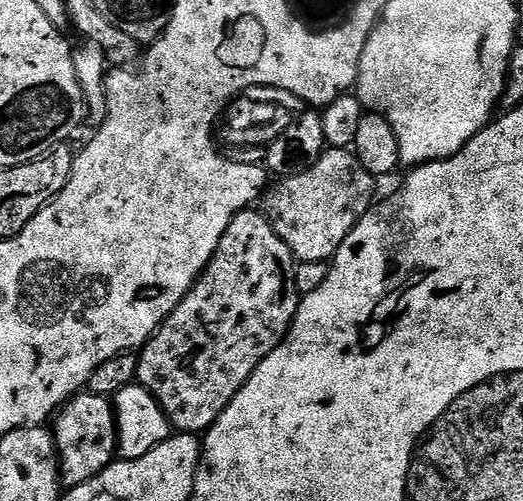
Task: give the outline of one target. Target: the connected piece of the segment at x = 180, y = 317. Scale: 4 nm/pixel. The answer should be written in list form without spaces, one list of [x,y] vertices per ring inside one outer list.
[[[256,208],[243,209],[233,216],[233,221],[227,227],[223,239],[219,239],[219,247],[213,252],[205,270],[201,272],[201,278],[193,283],[191,291],[177,304],[175,311],[171,311],[169,317],[162,321],[157,332],[150,337],[149,342],[143,346],[137,357],[136,384],[152,391],[157,402],[163,407],[170,426],[176,432],[201,435],[206,429],[211,428],[215,419],[219,419],[219,415],[223,415],[227,403],[231,403],[231,399],[235,399],[235,395],[243,387],[243,383],[247,383],[247,379],[251,379],[255,367],[259,367],[259,363],[263,363],[263,359],[267,359],[267,355],[271,355],[271,351],[275,351],[275,347],[279,347],[279,343],[289,334],[289,329],[293,326],[299,304],[299,292],[295,280],[295,258],[291,247],[277,234],[268,216],[260,208],[257,208],[258,210]]]

